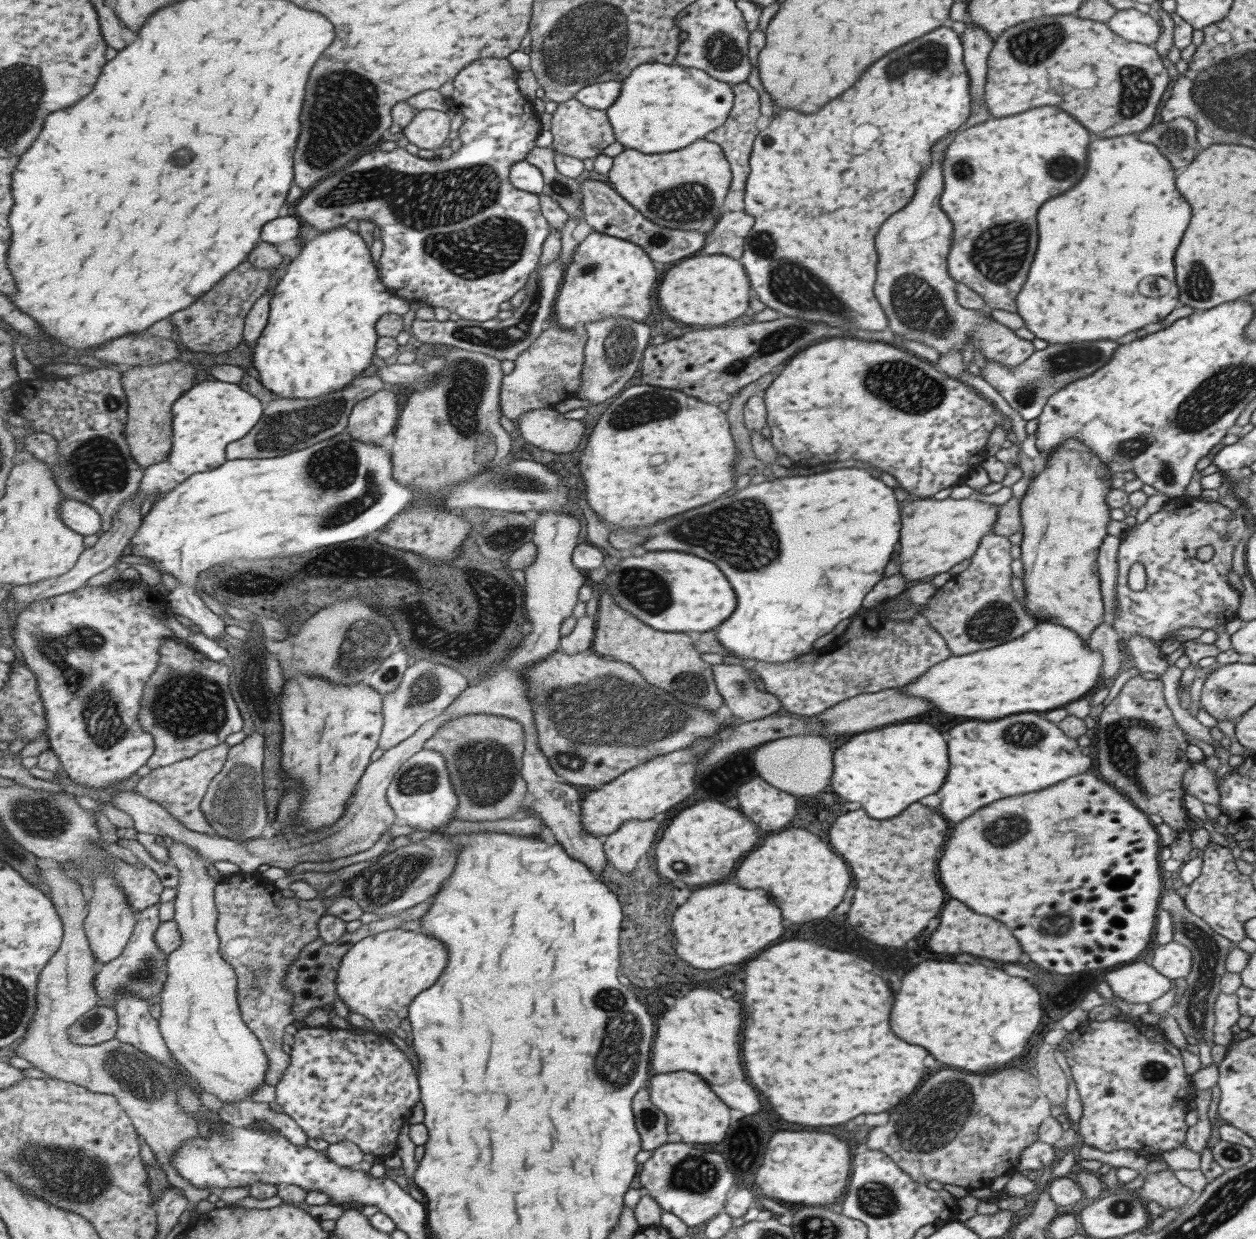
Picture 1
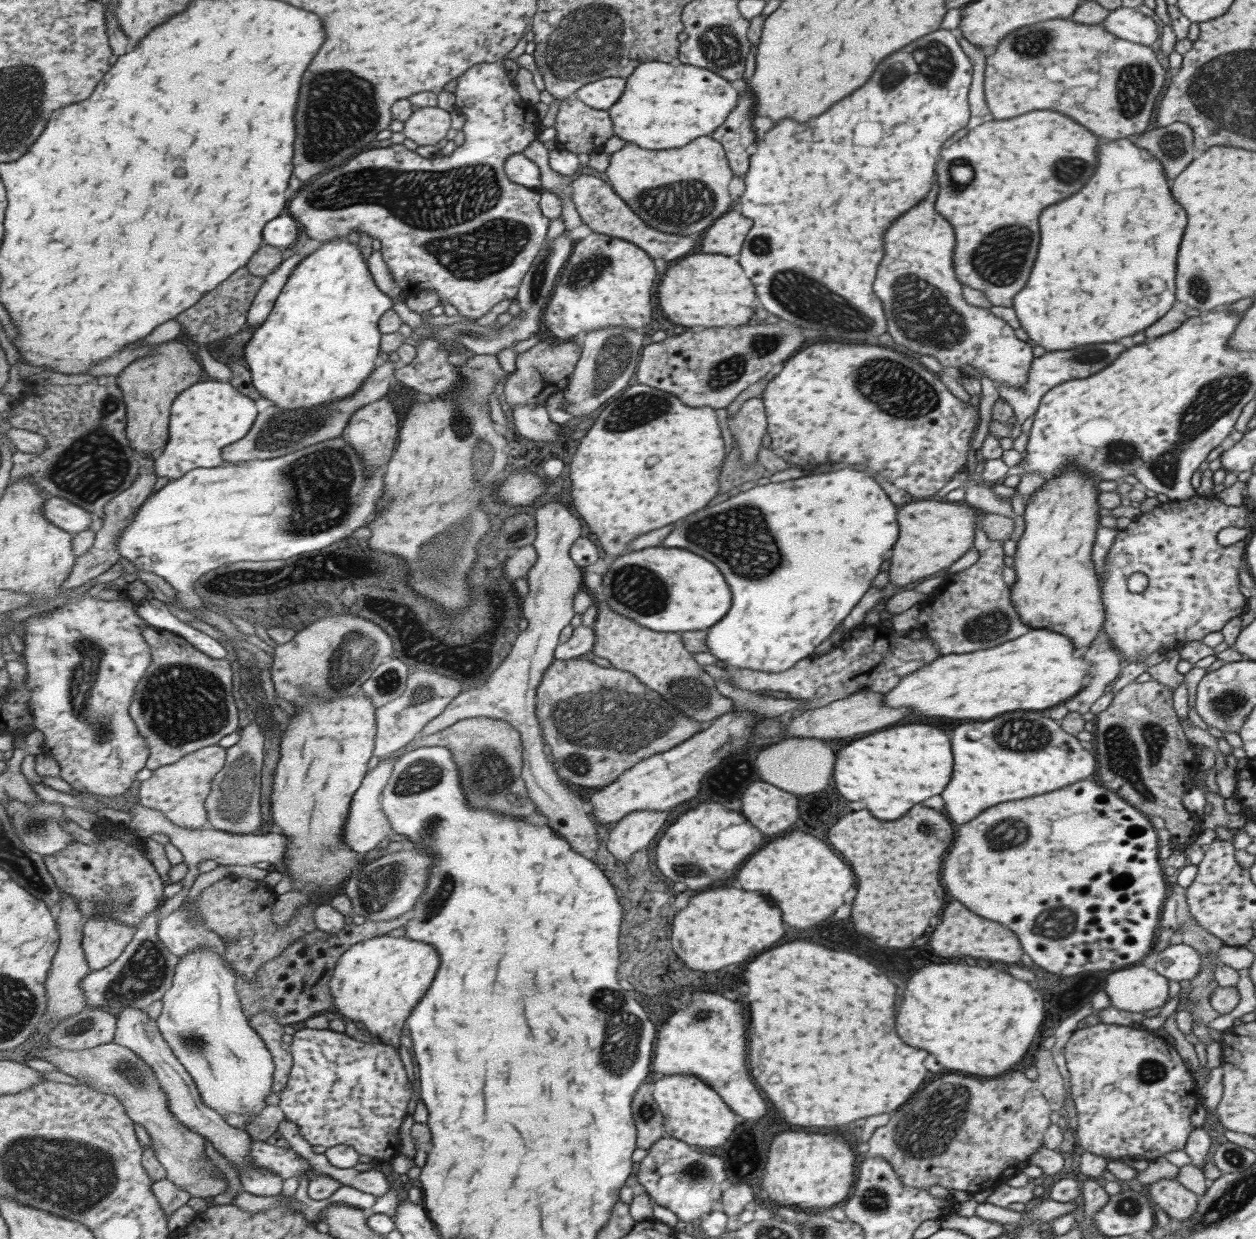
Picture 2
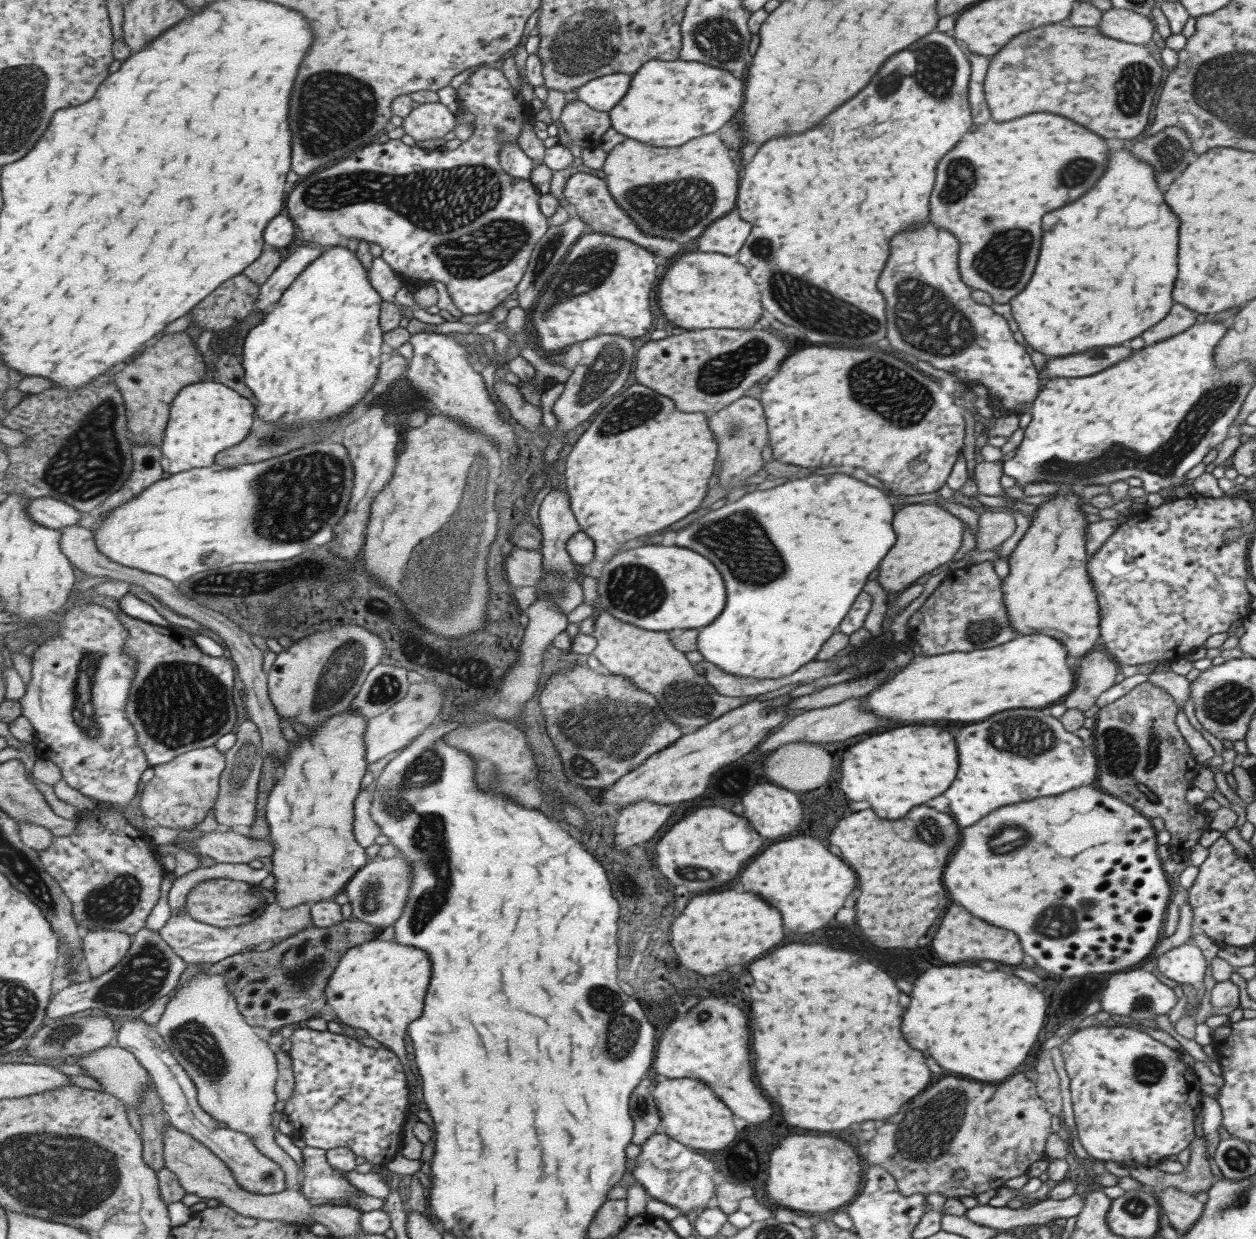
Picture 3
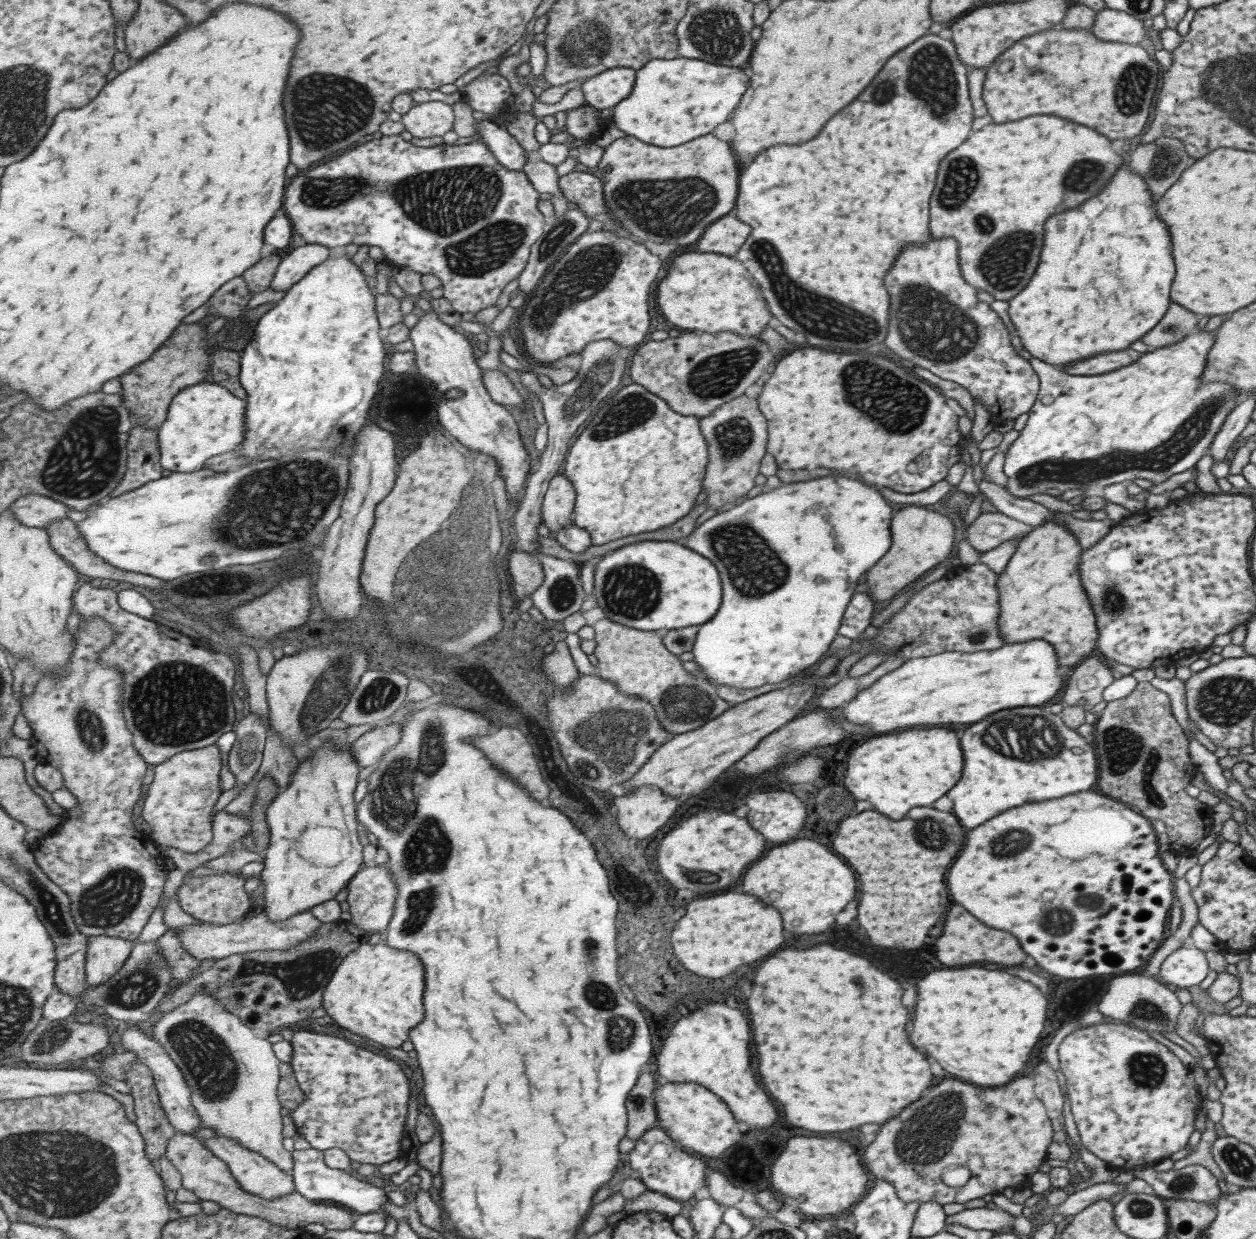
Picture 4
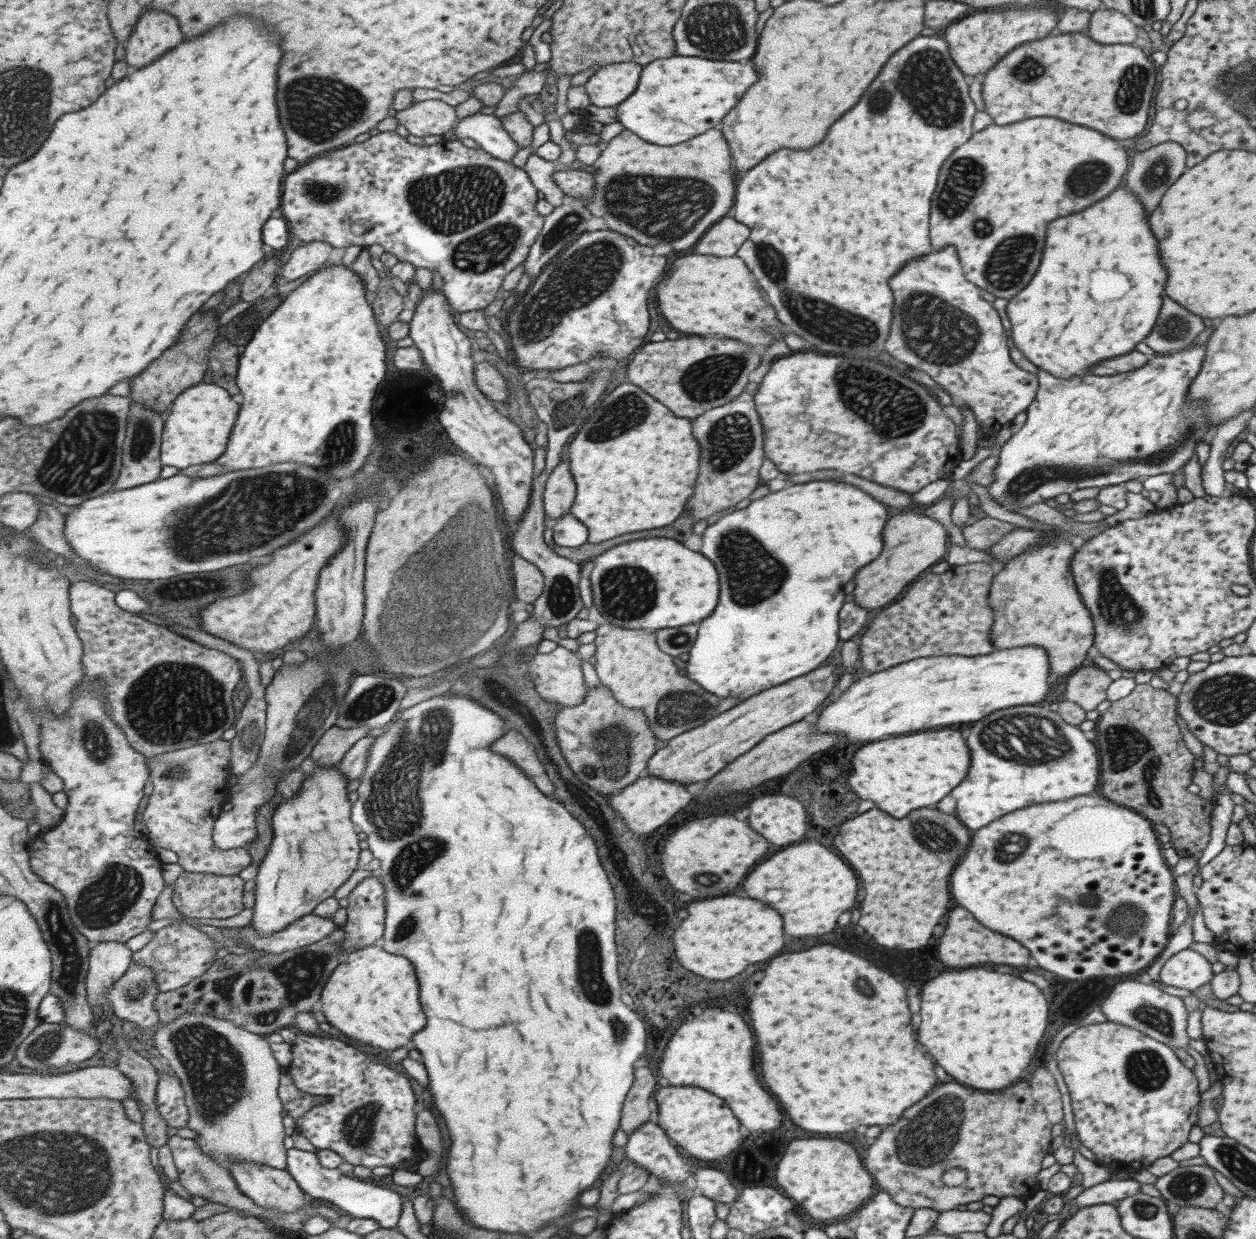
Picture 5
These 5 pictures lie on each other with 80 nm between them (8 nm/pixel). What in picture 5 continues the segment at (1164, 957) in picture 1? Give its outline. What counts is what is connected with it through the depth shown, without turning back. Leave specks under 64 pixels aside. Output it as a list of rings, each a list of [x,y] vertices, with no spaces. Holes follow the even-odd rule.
[[[1187,947],[1164,962],[1159,972],[1159,981],[1191,993],[1195,988],[1210,982],[1212,978],[1210,964],[1211,961]]]

